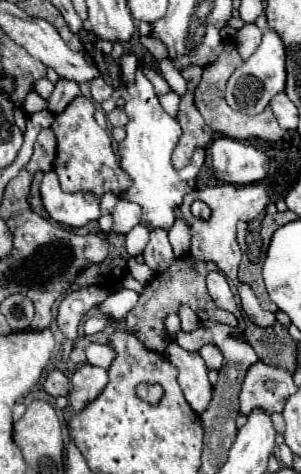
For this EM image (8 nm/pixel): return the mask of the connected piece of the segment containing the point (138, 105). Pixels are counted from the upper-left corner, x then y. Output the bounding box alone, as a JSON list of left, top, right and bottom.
[118,66,204,230]

